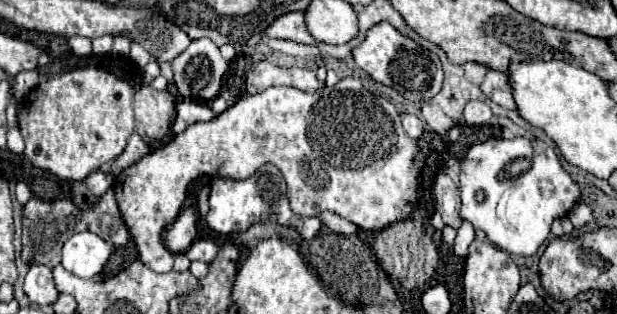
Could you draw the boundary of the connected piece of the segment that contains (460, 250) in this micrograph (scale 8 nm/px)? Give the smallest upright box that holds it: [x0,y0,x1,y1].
[452,221,474,257]

